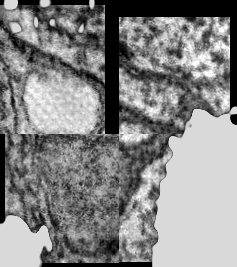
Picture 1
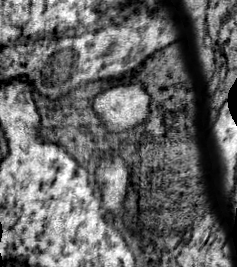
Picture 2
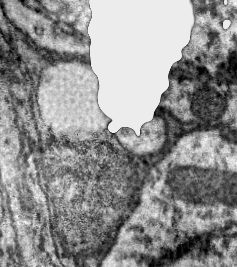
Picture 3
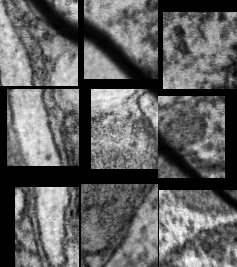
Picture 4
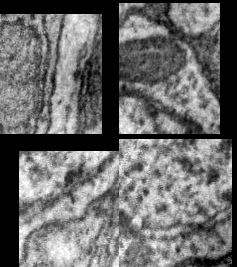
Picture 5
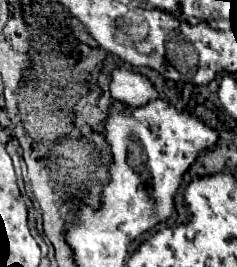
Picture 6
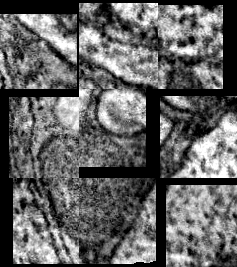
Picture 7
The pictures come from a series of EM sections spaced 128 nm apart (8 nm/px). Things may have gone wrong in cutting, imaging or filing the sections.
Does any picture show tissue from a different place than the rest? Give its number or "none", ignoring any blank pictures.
none

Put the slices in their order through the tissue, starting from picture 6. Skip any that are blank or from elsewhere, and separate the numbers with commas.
6, 2, 7, 1, 3, 4, 5

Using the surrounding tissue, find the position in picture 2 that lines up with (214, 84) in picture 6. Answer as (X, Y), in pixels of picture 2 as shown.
(37, 81)

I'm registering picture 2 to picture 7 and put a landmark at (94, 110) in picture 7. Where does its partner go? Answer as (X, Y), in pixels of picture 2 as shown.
(148, 117)

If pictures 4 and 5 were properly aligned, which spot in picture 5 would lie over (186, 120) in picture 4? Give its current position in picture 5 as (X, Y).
(139, 241)

